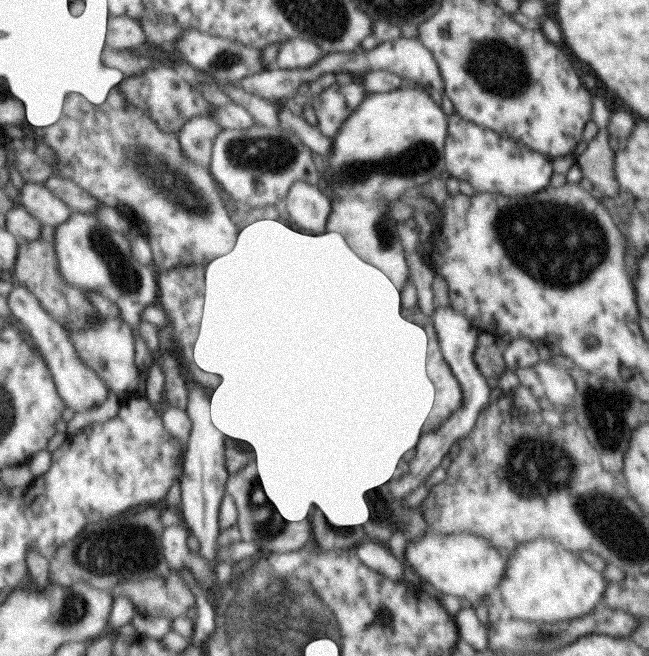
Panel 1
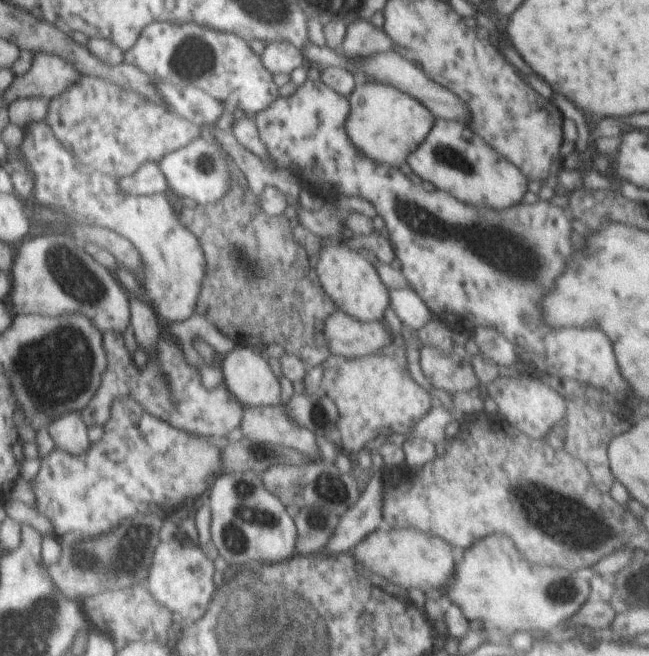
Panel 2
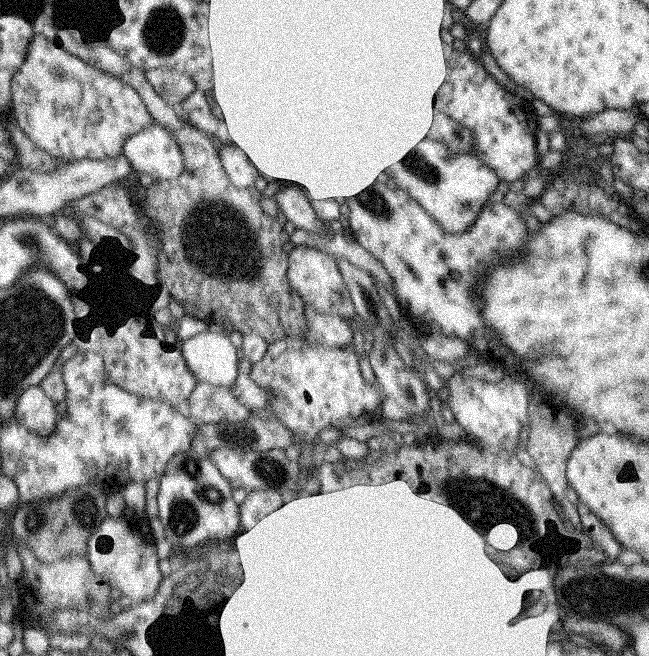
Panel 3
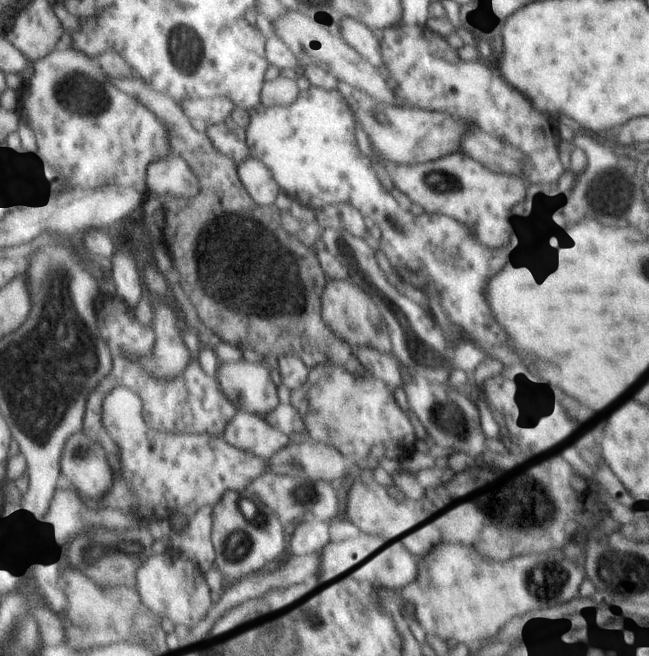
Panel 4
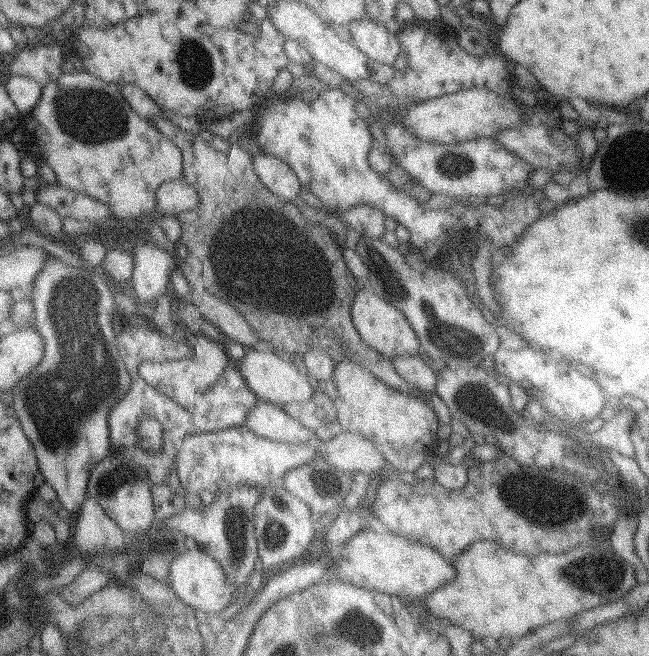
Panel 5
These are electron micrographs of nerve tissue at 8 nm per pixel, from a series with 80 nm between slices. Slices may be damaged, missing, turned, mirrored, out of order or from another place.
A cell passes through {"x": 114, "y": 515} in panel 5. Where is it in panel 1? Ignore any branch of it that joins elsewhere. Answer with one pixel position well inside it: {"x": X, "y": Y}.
{"x": 82, "y": 389}

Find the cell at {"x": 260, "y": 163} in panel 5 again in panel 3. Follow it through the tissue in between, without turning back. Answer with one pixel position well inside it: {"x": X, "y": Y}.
{"x": 238, "y": 162}

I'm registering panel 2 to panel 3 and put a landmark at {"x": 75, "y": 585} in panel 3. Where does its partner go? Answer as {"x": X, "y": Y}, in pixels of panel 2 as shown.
{"x": 128, "y": 609}

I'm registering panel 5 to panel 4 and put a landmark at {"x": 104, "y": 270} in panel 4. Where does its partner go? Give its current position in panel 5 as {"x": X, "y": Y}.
{"x": 129, "y": 294}

